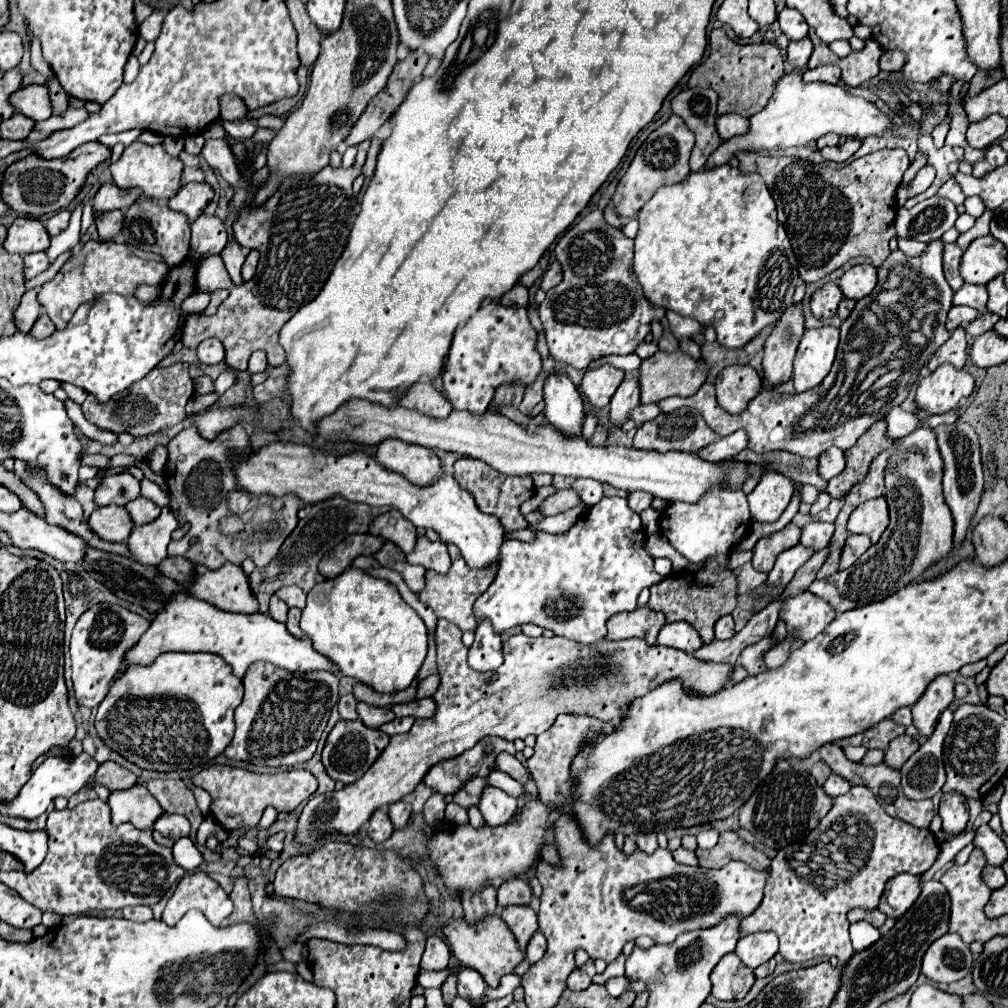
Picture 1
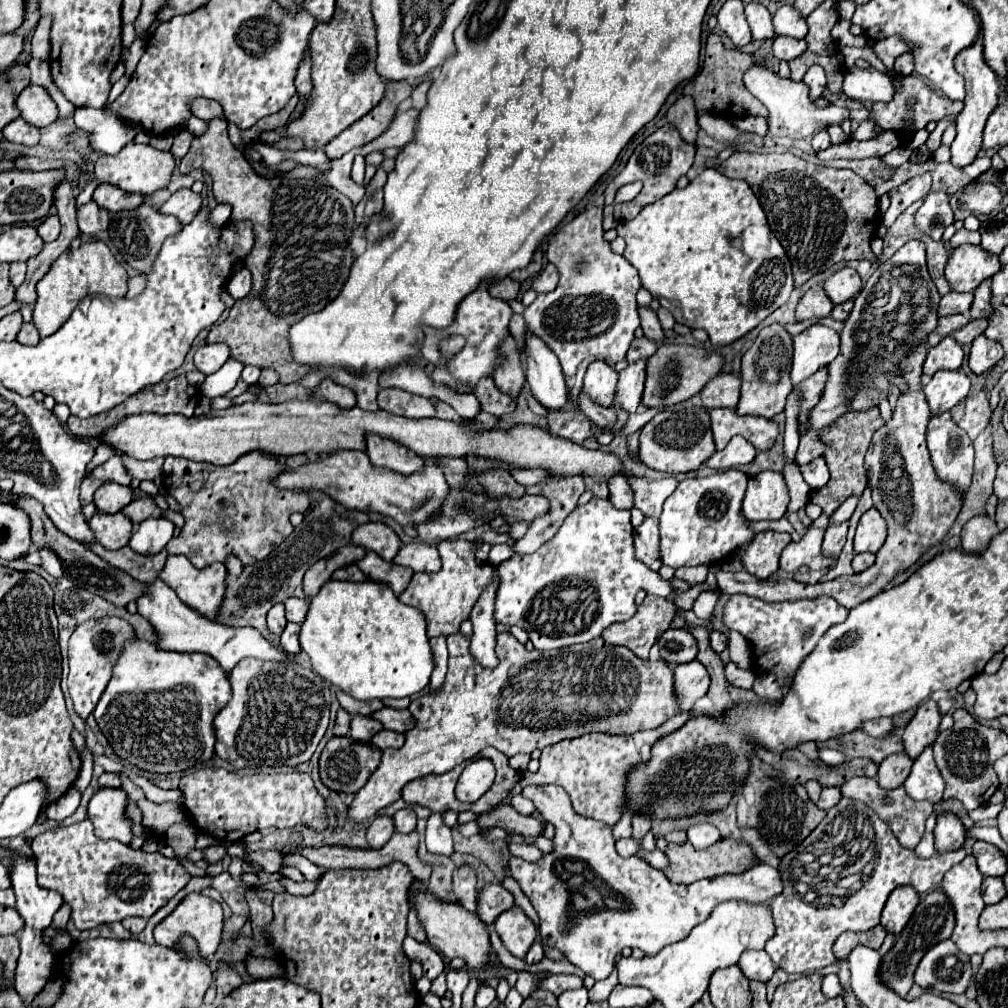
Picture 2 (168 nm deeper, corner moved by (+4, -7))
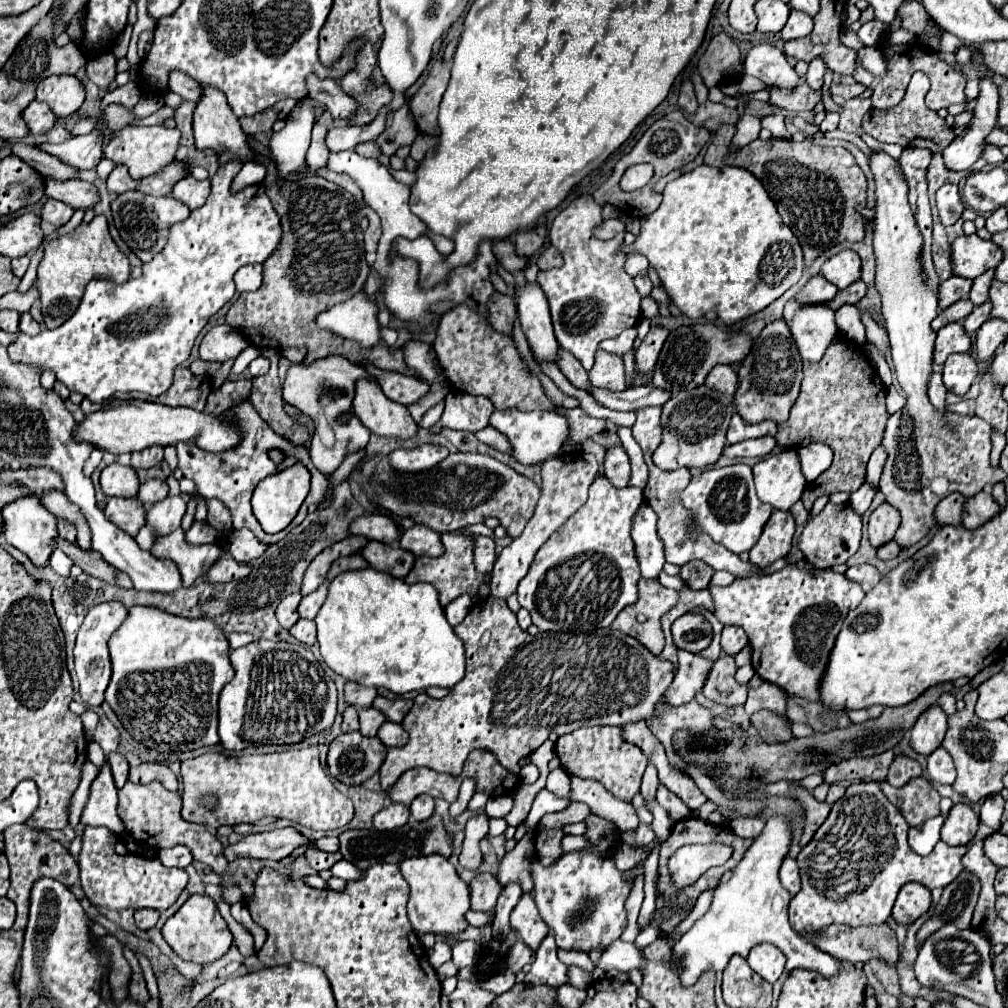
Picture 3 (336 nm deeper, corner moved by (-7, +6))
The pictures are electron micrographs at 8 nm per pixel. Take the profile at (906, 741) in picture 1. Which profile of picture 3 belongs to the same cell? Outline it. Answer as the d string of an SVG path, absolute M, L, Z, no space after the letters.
M898 754L898 756L894 758L894 762L892 762L892 766L890 766L890 772L888 772L888 778L886 778L886 780L888 780L892 786L900 788L900 786L904 786L910 778L916 778L916 776L922 776L922 766L920 766L916 760Z

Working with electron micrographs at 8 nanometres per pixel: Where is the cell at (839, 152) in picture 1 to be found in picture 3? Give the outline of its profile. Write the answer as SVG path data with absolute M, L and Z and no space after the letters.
M916 72L908 84L906 96L904 100L892 108L890 112L880 112L880 110L870 110L864 120L862 120L862 130L870 136L874 136L880 142L892 142L892 144L900 144L904 148L908 146L920 146L920 148L928 148L932 152L942 152L954 138L952 128L944 122L944 118L940 118L934 110L930 110L924 104L924 98L928 94L928 76L924 72Z

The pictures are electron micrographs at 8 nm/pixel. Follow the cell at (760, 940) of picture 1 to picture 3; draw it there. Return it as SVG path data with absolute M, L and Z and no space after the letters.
M764 942L760 946L754 946L748 954L748 964L754 972L758 972L764 980L768 980L770 984L774 984L780 974L784 972L784 954L780 948Z

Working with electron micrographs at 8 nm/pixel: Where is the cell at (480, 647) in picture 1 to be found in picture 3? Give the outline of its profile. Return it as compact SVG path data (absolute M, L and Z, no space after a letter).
M576 452L574 456L564 454L560 458L552 458L542 464L542 496L524 532L518 538L514 538L496 558L492 578L490 578L490 596L492 598L506 600L508 596L516 592L516 586L520 578L524 578L524 574L528 572L538 548L586 502L588 488L594 482L596 474L598 474L598 462L594 454L586 454L586 452Z

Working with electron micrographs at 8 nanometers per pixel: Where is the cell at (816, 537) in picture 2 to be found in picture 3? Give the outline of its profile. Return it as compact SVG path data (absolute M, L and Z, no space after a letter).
M848 502L840 506L826 504L824 510L818 516L810 518L808 524L804 526L798 538L798 548L804 554L804 558L818 568L830 568L832 564L844 564L860 546L860 528L862 528L862 518L850 510Z

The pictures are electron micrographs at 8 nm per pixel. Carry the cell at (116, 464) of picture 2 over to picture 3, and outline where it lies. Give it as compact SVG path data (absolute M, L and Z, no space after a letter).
M150 446L150 448L144 448L144 450L138 450L138 452L132 452L132 460L130 460L130 466L134 470L138 468L152 468L156 464L162 462L162 452L164 448L162 446Z

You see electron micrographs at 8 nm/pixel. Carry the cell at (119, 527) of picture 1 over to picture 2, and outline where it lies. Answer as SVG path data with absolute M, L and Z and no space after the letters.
M121 511L119 513L95 513L89 521L95 531L97 541L107 549L121 549L129 543L131 537L131 521Z

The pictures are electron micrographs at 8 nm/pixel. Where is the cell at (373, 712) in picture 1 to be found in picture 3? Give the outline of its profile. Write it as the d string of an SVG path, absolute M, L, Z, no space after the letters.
M362 708L360 710L360 732L364 736L376 736L378 728L384 724L386 716L380 714L376 708Z

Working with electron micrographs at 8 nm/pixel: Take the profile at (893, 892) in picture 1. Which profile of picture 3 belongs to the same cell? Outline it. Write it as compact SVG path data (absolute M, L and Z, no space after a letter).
M918 882L904 884L892 908L892 918L898 924L912 924L930 908L930 902L930 890L926 886L920 886Z

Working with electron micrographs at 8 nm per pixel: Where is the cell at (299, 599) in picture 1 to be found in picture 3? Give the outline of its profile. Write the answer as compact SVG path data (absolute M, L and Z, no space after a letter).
M322 584L316 592L302 596L300 606L298 606L300 616L302 616L302 618L310 618L310 620L316 618L318 610L322 608L322 604L324 604L324 600L326 600L326 592L328 592L328 584Z

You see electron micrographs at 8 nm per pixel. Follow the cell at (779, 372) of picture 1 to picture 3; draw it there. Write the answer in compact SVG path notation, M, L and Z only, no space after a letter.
M774 320L766 324L762 334L754 340L750 354L744 358L738 370L738 378L740 378L740 384L734 394L734 402L736 402L738 414L746 422L774 420L780 424L788 420L790 408L794 406L800 392L802 358L792 340L792 332L786 320Z

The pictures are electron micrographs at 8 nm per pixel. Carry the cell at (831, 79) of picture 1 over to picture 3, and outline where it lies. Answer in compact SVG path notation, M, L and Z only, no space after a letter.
M822 58L812 60L810 68L808 68L808 74L806 74L808 86L814 88L814 90L820 90L822 82L824 82L824 74L826 74L826 62Z

